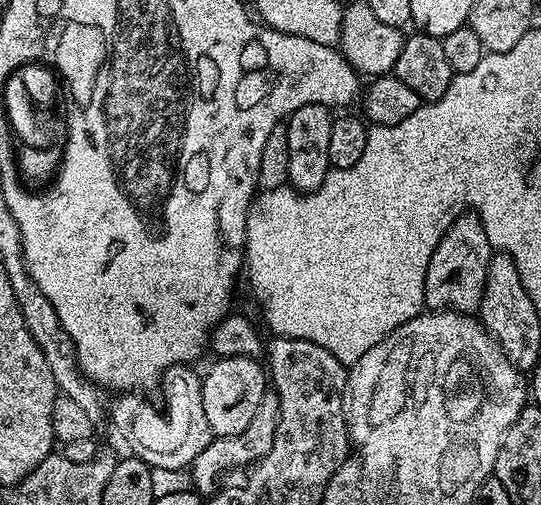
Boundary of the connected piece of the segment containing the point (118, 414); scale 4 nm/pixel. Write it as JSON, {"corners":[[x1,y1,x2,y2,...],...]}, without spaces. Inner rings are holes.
{"corners":[[180,363,163,370,163,405,167,408,164,413,139,397,123,397,127,395,116,396,119,398,109,405,109,421,111,419,124,443,131,448,128,450,152,469,187,469,212,439,201,395,203,379,191,368,190,364]]}

